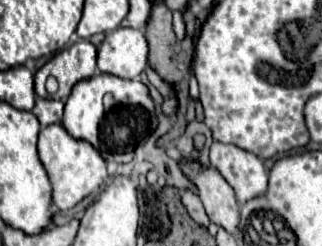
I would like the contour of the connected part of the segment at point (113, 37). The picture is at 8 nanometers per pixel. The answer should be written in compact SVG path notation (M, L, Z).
M116 28L106 34L98 48L98 70L118 78L136 78L146 66L148 44L144 32Z

